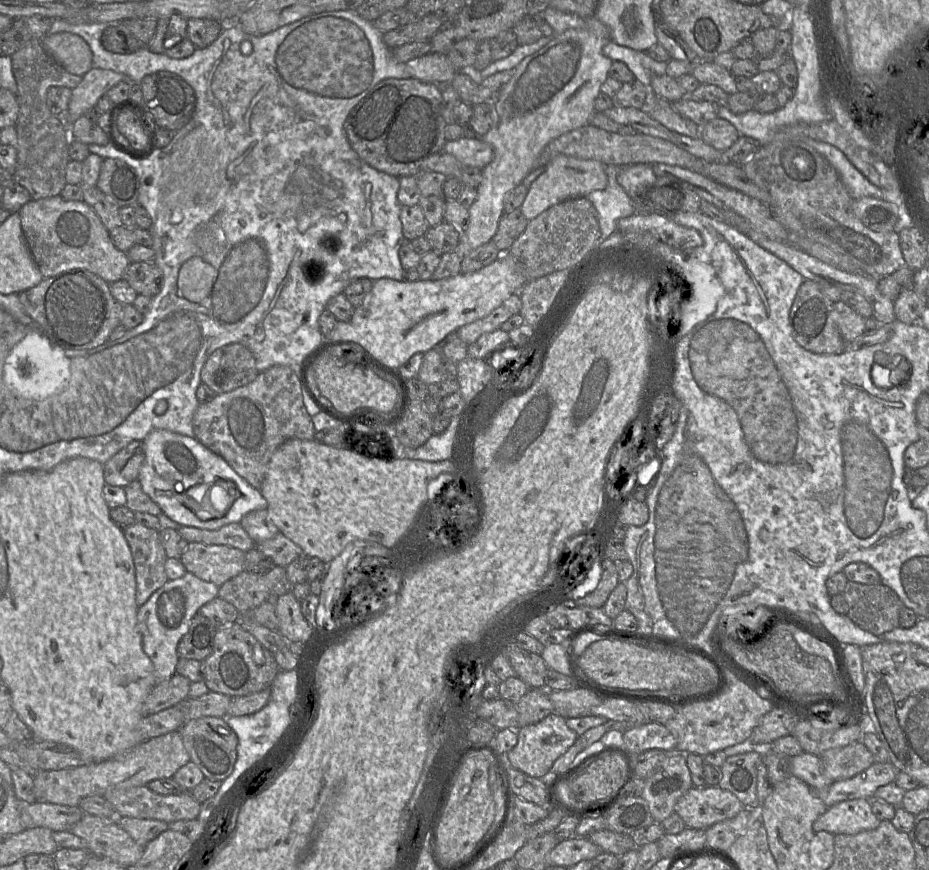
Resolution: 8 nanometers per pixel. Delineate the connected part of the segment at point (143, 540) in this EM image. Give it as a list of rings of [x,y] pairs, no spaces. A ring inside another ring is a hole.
[[[135,523],[123,532],[133,556],[136,603],[141,607],[156,590],[168,582],[165,571],[168,558],[157,530]]]

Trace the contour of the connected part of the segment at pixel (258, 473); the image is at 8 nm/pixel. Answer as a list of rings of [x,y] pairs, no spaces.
[[[272,366],[260,372],[248,385],[216,395],[211,401],[201,403],[193,417],[195,438],[215,454],[221,456],[233,470],[255,489],[260,490],[268,464],[275,451],[290,439],[313,440],[315,429],[302,394],[297,374],[286,366]]]

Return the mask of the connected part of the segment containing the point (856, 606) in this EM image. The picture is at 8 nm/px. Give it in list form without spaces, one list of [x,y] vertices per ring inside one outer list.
[[[848,580],[842,594],[848,603],[847,615],[862,629],[881,636],[899,627],[899,615],[904,605],[888,586]]]

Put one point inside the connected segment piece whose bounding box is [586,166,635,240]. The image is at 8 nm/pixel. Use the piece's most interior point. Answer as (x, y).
(612, 203)

